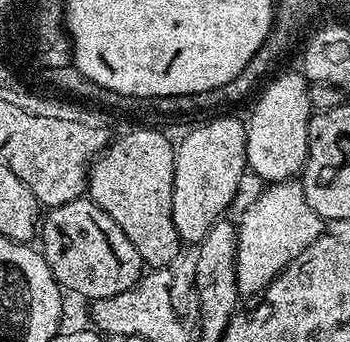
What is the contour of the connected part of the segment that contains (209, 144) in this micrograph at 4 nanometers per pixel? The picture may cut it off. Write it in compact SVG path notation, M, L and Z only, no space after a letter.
M226 115L211 123L202 123L182 140L177 140L174 153L172 217L183 244L197 245L208 237L208 229L227 214L238 195L246 166L246 125L240 118Z

